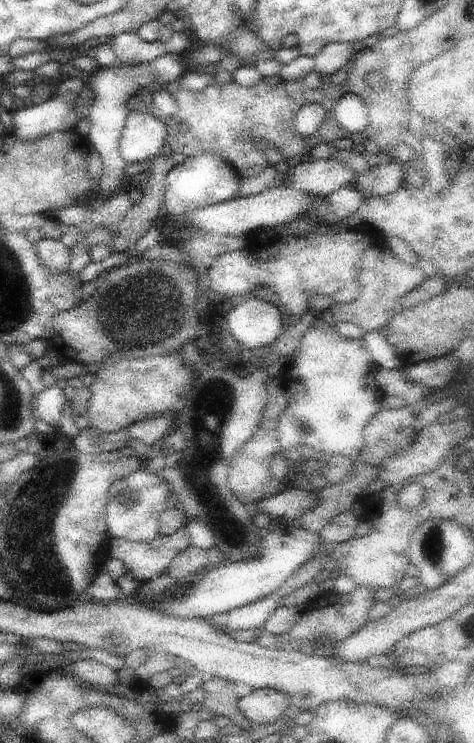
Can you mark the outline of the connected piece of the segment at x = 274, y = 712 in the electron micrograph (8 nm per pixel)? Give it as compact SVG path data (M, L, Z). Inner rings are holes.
M260 688L240 698L237 705L252 724L266 726L284 720L291 702L288 694L282 690Z

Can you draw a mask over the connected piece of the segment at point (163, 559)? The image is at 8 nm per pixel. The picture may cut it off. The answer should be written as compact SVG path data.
M184 523L174 534L159 535L149 543L111 537L109 550L138 582L147 583L163 575L170 562L189 546L190 536Z

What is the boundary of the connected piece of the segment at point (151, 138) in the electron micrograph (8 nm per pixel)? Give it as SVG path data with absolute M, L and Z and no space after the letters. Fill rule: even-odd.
M132 110L126 118L118 148L127 164L140 164L160 154L168 135L168 127L156 115Z

